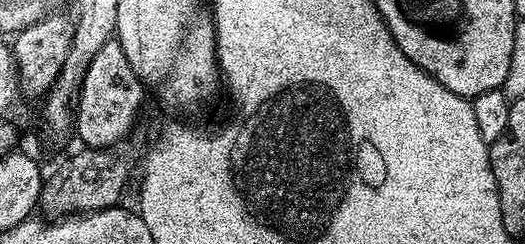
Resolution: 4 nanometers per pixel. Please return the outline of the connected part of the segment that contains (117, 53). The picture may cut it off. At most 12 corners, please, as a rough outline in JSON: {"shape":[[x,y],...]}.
{"shape":[[117,39],[79,85],[74,132],[110,150],[139,117],[145,86]]}

